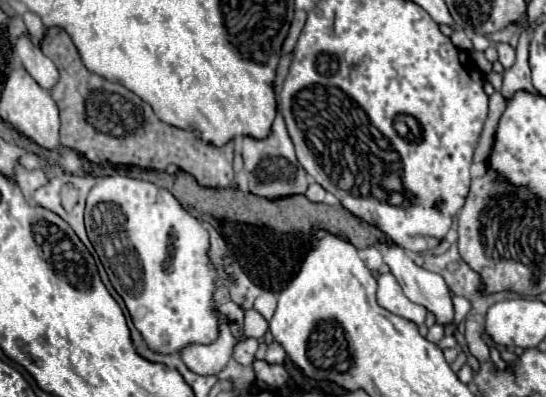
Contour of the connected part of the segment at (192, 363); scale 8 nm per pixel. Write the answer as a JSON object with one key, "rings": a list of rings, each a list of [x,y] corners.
{"rings":[[[222,315],[216,317],[218,317],[218,339],[214,343],[210,345],[190,343],[180,351],[182,361],[198,375],[212,375],[222,371],[232,357],[232,347],[236,345],[236,339],[230,333],[230,325],[226,325],[228,319]]]}

